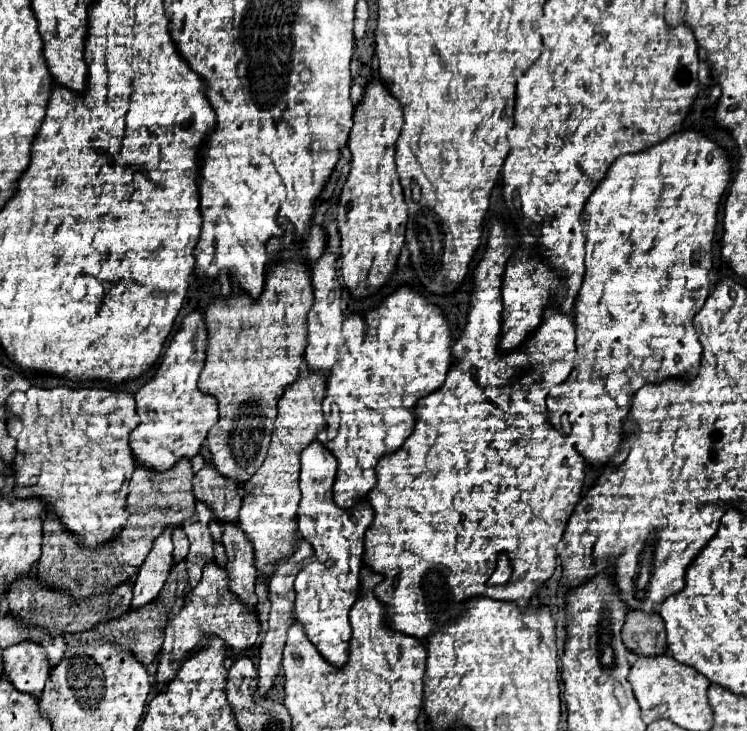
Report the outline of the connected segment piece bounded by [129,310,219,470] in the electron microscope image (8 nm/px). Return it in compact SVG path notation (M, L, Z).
M201 310L189 312L175 336L171 338L155 374L135 394L137 414L141 424L131 432L131 448L135 460L153 470L171 468L179 458L193 458L207 432L217 422L217 404L213 396L197 390L197 378L205 364L207 350L207 328Z

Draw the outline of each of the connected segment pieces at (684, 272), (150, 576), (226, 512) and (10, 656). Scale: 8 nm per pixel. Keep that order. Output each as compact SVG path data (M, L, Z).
M679 130L675 134L669 136L669 140L653 144L641 152L635 154L623 154L619 156L611 168L607 170L607 176L599 182L599 186L595 188L595 194L591 194L591 198L587 200L587 258L585 258L585 278L583 278L583 286L577 294L575 300L575 358L573 358L573 370L569 372L569 376L561 382L549 388L549 394L545 398L545 406L547 406L547 418L553 424L553 428L567 438L567 442L571 442L579 454L589 460L591 464L621 464L627 458L629 446L623 444L623 420L627 418L629 412L629 400L631 396L649 382L661 382L667 380L671 376L685 376L685 378L693 378L699 372L699 360L701 360L701 342L699 342L699 334L695 330L695 326L691 324L695 312L699 312L699 308L705 304L707 296L709 296L709 270L711 270L711 244L713 244L713 234L715 234L715 224L717 224L717 208L721 202L721 196L725 192L725 188L729 186L731 180L731 156L725 148L717 146L713 140L709 140L703 132L699 130Z
M171 530L163 532L159 540L155 540L147 560L143 562L143 568L139 568L133 588L133 602L131 608L141 608L155 600L167 580L167 572L173 564L173 544L171 544Z
M205 464L193 476L193 494L211 506L221 522L237 522L241 508L241 486L217 472L213 464Z
M25 640L3 650L3 666L15 688L41 696L51 664L41 642Z

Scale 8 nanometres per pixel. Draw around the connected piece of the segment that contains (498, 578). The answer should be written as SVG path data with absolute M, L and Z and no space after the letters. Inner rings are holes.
M499 554L497 558L497 568L491 574L491 578L487 580L487 586L499 586L499 584L507 584L511 580L511 560L507 558L507 554Z

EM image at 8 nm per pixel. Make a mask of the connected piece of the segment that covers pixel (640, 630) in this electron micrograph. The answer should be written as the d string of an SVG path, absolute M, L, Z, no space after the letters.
M629 610L621 634L623 644L635 654L655 656L667 650L665 624L657 612Z

